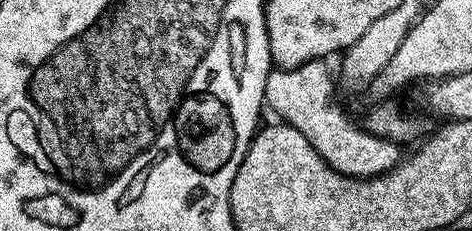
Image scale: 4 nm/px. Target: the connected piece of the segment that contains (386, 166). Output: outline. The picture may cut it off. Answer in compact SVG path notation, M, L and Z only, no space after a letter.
M312 59L302 66L274 69L264 86L265 106L271 108L281 122L302 133L336 172L356 178L383 175L400 162L402 152L398 149L399 144L385 136L375 135L371 130L360 129L338 106L330 103L336 83L335 80L333 83L326 64L325 60Z

